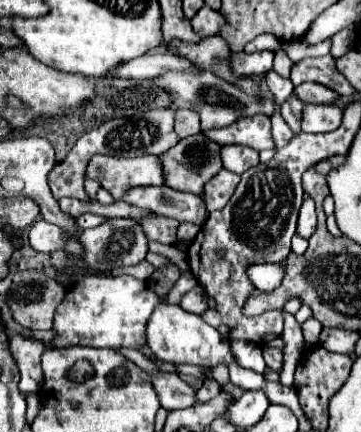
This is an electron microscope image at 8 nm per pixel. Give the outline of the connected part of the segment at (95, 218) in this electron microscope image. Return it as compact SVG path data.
M81 213L77 217L77 227L79 229L87 229L87 227L97 227L99 223L103 223L107 217L101 217L101 215L95 215L95 213Z

